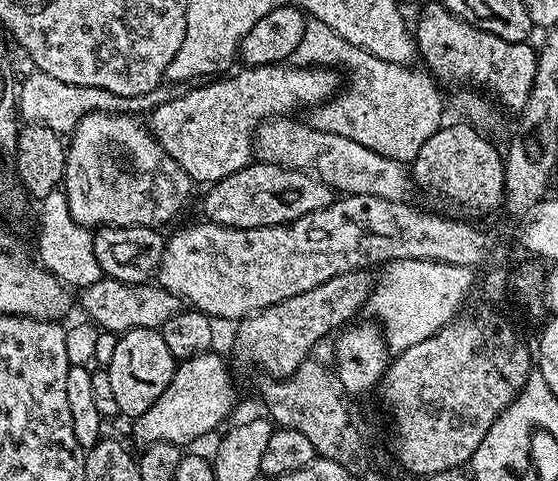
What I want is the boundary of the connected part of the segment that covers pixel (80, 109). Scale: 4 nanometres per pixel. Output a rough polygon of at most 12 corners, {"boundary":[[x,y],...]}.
{"boundary":[[35,70],[21,80],[18,113],[69,136],[92,113],[149,113],[169,86],[136,97],[68,85]]}

